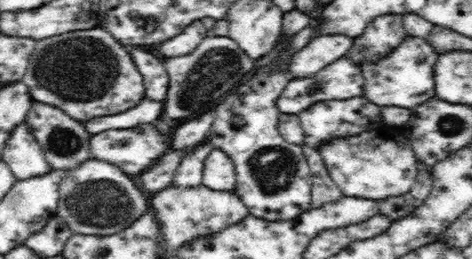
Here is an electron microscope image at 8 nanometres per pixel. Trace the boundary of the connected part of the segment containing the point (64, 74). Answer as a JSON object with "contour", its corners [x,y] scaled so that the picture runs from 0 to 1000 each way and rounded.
{"contour":[[[218,112],[150,120],[78,158],[49,320],[74,390],[123,413],[163,467],[244,444],[286,413],[303,375],[303,297],[290,274],[265,178]]]}

